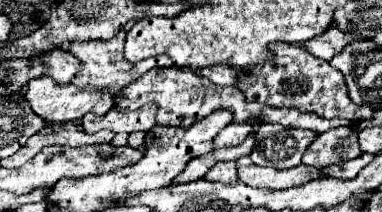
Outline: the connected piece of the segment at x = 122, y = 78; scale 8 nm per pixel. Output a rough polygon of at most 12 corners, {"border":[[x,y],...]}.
{"border":[[130,25],[108,41],[76,41],[82,61],[76,87],[118,95],[153,68],[174,67],[167,55],[136,67],[124,57]]}

